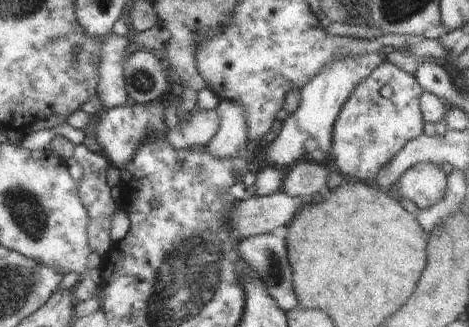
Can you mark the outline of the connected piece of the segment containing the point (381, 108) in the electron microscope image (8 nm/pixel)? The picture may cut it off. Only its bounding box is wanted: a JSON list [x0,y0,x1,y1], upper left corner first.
[330,58,423,181]

